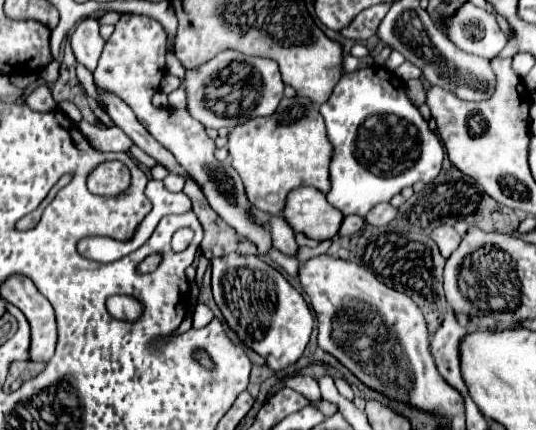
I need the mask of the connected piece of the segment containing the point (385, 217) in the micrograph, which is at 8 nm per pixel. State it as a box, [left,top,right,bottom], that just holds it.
[365,204,397,226]

